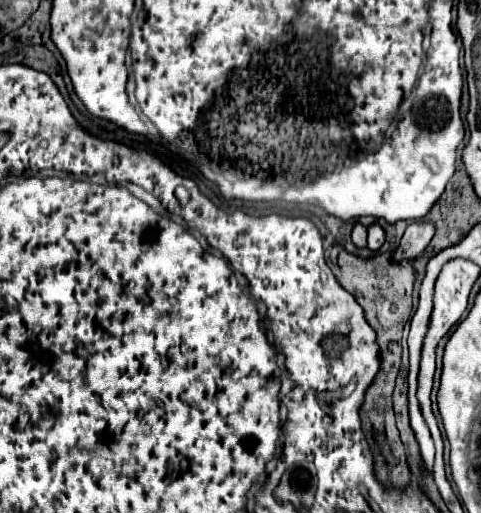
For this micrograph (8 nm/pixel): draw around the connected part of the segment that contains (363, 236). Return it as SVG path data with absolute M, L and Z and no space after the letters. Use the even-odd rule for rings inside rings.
M355 223L351 239L353 239L353 245L355 245L357 249L365 249L365 247L367 247L367 229L365 229L361 223Z

